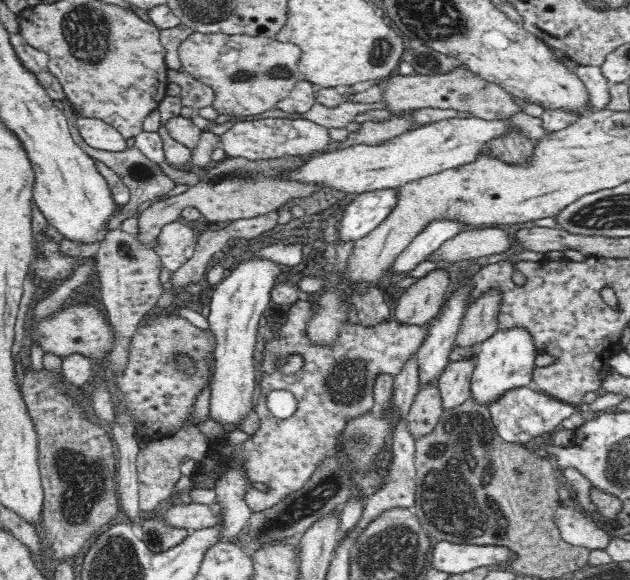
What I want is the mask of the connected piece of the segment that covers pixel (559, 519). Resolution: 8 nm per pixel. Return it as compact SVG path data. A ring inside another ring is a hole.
M568 507L557 508L554 516L554 525L564 542L574 546L583 546L590 550L604 549L608 544L609 536L596 526L584 513L579 513Z

